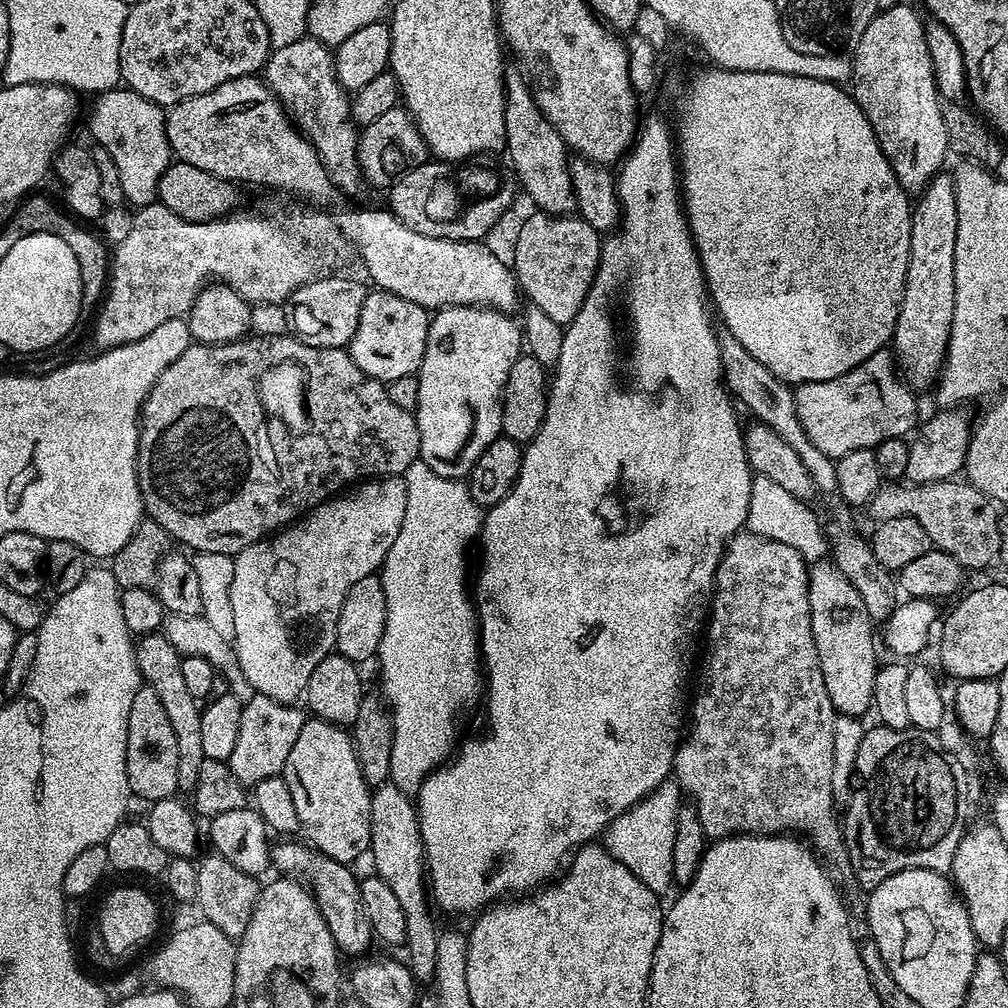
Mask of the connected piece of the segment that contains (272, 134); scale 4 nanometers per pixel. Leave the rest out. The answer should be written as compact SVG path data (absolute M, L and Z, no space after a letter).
M259 75L222 82L222 86L214 86L214 90L206 94L198 94L171 105L166 112L166 138L172 147L173 157L179 163L206 170L206 174L214 174L237 185L261 184L264 188L281 188L284 192L293 192L296 195L293 197L312 206L328 206L324 204L332 204L338 197L337 186L320 161L312 141L296 127L288 109Z

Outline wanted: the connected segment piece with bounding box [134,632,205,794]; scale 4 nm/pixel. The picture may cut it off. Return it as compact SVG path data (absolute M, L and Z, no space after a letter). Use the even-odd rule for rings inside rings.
M152 633L141 637L134 646L135 662L141 679L158 695L162 708L174 729L174 738L178 745L178 790L190 794L197 786L198 774L204 761L202 754L201 707L190 694L183 682L182 660L172 641L165 633Z

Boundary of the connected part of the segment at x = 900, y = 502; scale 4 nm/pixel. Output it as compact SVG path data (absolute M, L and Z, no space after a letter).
M960 478L929 484L888 482L873 494L870 501L873 521L912 516L922 525L922 530L926 530L933 545L953 556L965 570L984 568L1000 555L1001 513L996 512L995 507L997 505L989 497Z

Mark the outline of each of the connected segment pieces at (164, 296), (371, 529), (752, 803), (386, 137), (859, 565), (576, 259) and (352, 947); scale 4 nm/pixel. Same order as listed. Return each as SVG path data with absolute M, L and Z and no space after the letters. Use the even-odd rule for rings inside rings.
M153 202L139 209L132 217L132 229L130 234L126 234L126 238L122 238L122 242L115 245L114 251L110 256L110 275L108 277L108 287L106 295L98 309L98 315L95 317L96 323L96 344L97 349L107 350L117 348L123 344L130 342L138 342L142 338L146 338L146 334L150 334L150 330L158 330L158 326L162 326L162 322L170 322L187 317L188 311L192 309L192 304L198 298L198 294L204 289L204 285L209 282L219 282L229 284L233 290L238 293L242 299L247 300L249 304L255 306L257 304L278 304L283 305L292 297L294 290L298 290L303 284L308 284L311 280L318 280L321 276L331 273L332 268L340 260L340 255L346 249L346 241L344 235L331 215L327 216L327 211L317 210L312 206L305 206L300 202L292 202L285 212L240 212L241 210L233 210L227 216L220 217L219 220L207 220L206 222L190 222L182 219L178 214L174 214L165 204Z
M403 476L368 478L357 483L355 488L356 492L349 491L347 494L340 494L335 498L325 500L322 504L317 504L307 515L295 521L291 526L265 536L263 540L246 546L246 550L237 552L232 557L234 578L230 584L230 605L234 612L234 647L242 674L246 674L253 693L266 698L274 698L280 704L299 701L299 696L301 699L305 695L310 682L310 674L314 674L314 666L318 666L318 662L322 662L322 658L333 655L336 647L338 614L342 610L342 602L346 602L346 594L350 590L350 586L354 586L354 582L358 582L362 578L379 573L380 565L383 564L390 546L394 546L394 538L398 538L398 530L402 530L402 518L406 518L406 498L408 497Z
M741 530L728 541L728 545L724 548L724 557L720 559L720 565L716 571L716 583L714 585L714 591L712 593L712 599L710 601L710 615L706 620L706 644L708 640L709 648L708 653L703 653L702 664L704 660L704 669L699 669L698 680L700 676L701 688L695 689L694 695L690 700L690 723L686 728L686 735L681 739L680 747L676 749L676 763L674 765L674 779L677 784L685 793L688 792L692 795L691 803L696 809L698 814L698 822L702 822L702 830L705 837L708 838L723 838L726 836L735 836L737 834L803 834L806 837L807 843L811 845L817 856L826 865L831 877L836 881L846 903L848 906L849 917L856 918L852 920L852 930L856 933L857 937L864 938L868 936L868 922L867 919L858 918L856 916L863 917L866 912L866 896L860 886L860 881L856 879L854 871L854 865L850 854L848 853L848 847L844 841L844 829L841 821L838 819L838 812L833 808L832 796L831 796L831 771L834 770L834 726L835 720L838 717L836 707L830 702L830 694L826 690L826 678L822 678L822 666L818 662L818 650L814 646L814 630L812 629L812 619L810 618L810 594L808 593L808 569L810 567L809 561L802 558L802 554L798 554L798 550L794 550L794 546L786 546L786 542L774 542L770 538L762 538L758 534L747 530Z
M397 106L386 110L374 122L363 125L358 136L358 150L360 159L360 171L363 179L368 180L376 188L387 189L395 181L396 177L407 172L409 168L419 164L427 164L430 153L422 134L416 128L416 121L412 113L403 106Z
M723 326L717 327L716 337L718 338L718 350L722 358L724 367L724 383L731 395L737 401L740 400L753 412L755 419L762 424L768 424L779 434L802 458L802 466L812 476L814 486L828 499L828 504L832 507L832 517L826 520L826 535L830 541L830 559L833 564L846 574L846 578L862 594L862 602L866 602L866 610L872 615L873 621L883 622L891 615L893 608L896 607L898 592L894 587L893 577L888 569L882 567L878 558L874 558L874 550L867 539L864 540L856 533L856 528L852 525L853 509L845 503L843 497L837 491L838 477L835 474L836 460L831 456L822 454L814 442L802 430L802 422L798 422L798 410L796 409L796 394L789 385L783 380L779 380L758 358L754 358L746 351L746 346L730 334L730 330ZM740 399L740 400L739 400ZM892 579L892 580L891 580ZM893 588L893 589L892 589Z
M539 210L533 213L525 218L524 225L516 232L516 249L512 252L512 260L510 256L510 267L527 303L538 306L538 310L554 318L554 322L567 326L578 314L594 282L602 236L579 215Z
M284 838L279 841L281 844L273 843L270 848L271 867L273 869L277 868L280 871L277 873L283 874L285 877L303 878L306 881L307 887L312 895L316 897L318 910L322 914L322 918L326 918L326 926L330 926L330 934L341 953L347 954L349 952L352 958L367 953L369 951L367 948L374 944L374 937L370 926L370 918L366 918L366 910L362 906L362 894L360 893L358 876L351 872L353 869L349 865L338 862L329 856L321 856L313 851L307 843L301 842L299 844L298 841L299 839L296 838Z

